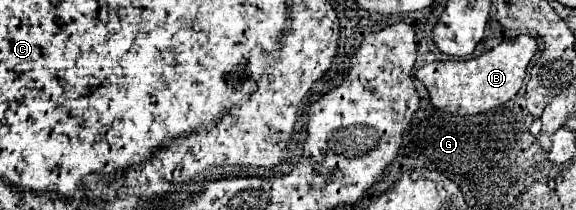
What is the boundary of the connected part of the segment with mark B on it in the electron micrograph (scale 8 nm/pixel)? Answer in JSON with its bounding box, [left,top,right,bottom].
[415,34,539,114]

